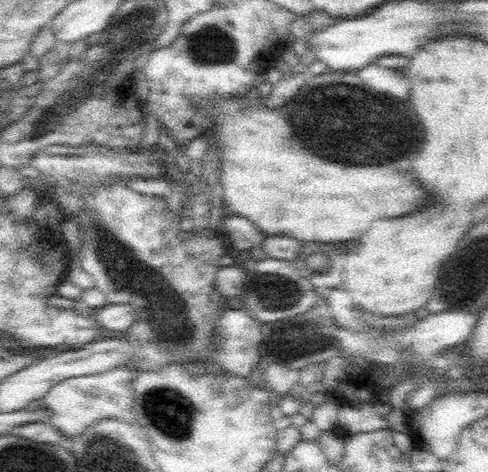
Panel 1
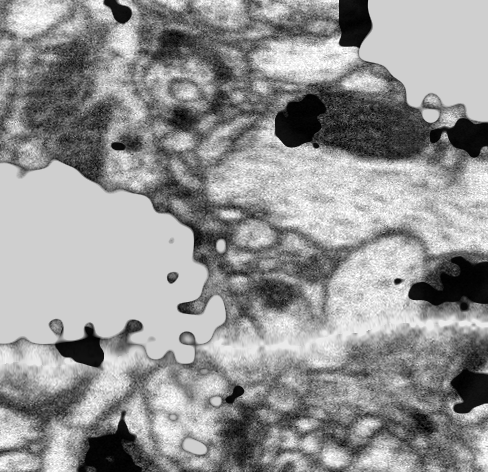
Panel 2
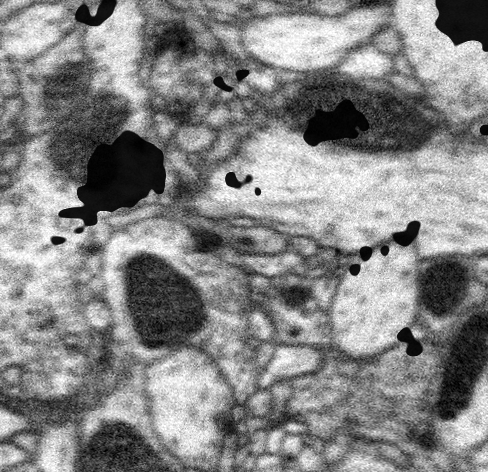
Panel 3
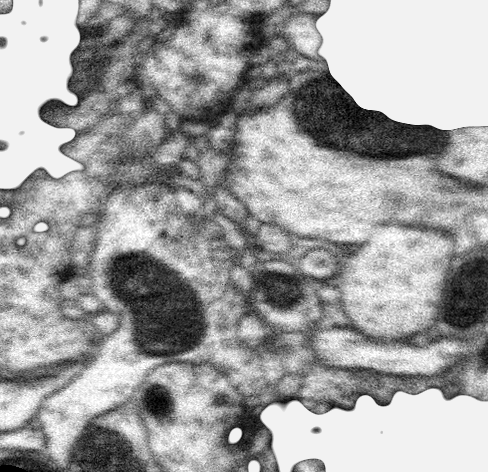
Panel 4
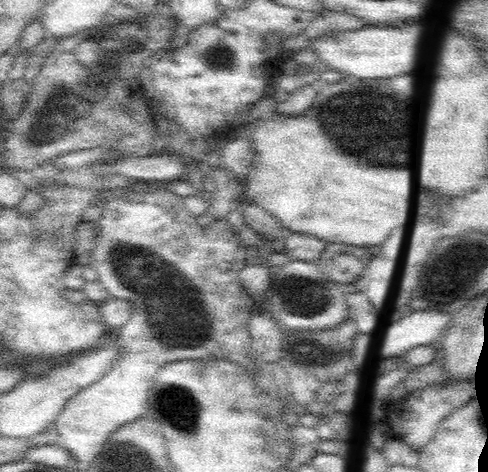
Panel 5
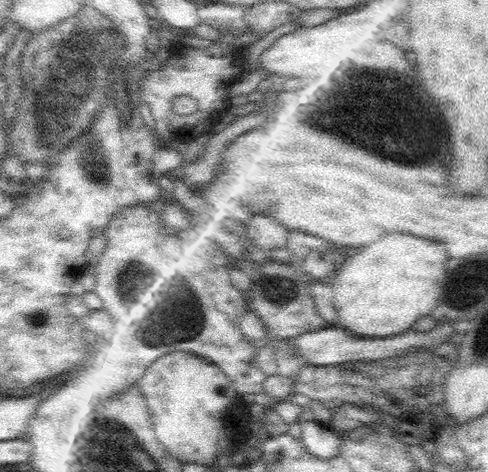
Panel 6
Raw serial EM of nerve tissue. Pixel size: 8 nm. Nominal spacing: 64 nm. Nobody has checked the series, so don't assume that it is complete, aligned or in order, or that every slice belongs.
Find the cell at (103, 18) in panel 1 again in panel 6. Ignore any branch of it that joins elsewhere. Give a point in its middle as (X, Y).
(42, 3)

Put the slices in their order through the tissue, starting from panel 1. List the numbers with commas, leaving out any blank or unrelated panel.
1, 5, 4, 6, 2, 3

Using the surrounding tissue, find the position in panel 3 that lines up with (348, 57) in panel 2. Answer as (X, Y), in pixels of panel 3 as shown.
(352, 37)

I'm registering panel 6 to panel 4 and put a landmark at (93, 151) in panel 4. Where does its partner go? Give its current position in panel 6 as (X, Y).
(97, 166)

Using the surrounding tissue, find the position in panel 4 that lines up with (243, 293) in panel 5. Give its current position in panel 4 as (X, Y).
(231, 291)

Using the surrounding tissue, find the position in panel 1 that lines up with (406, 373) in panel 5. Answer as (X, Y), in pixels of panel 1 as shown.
(427, 382)

